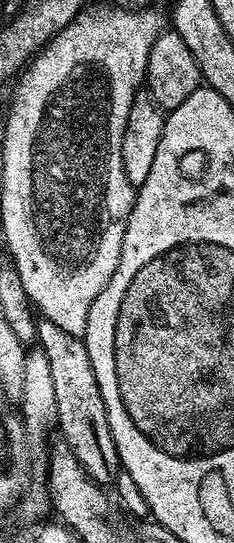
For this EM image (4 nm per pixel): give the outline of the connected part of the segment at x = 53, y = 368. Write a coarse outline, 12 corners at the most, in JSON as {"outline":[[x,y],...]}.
{"outline":[[36,324],[71,458],[101,485],[118,456],[83,338]]}

